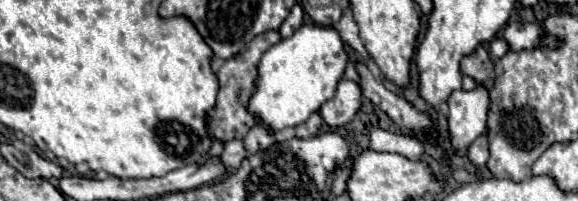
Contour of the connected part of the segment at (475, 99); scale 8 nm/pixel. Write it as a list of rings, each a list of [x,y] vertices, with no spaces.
[[[483,86],[471,92],[459,90],[449,98],[449,140],[457,156],[463,156],[477,136],[485,132],[489,94]]]

